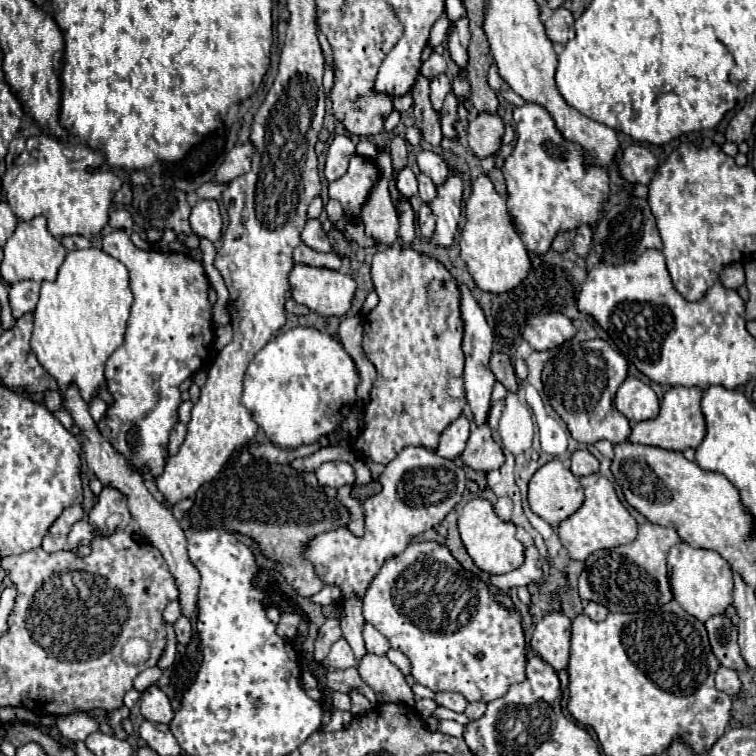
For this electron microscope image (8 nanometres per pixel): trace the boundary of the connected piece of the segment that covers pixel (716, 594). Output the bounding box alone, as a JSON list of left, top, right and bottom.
[668,542,734,622]

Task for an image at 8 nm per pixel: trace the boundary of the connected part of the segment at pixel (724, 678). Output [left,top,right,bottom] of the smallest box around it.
[716,666,740,696]

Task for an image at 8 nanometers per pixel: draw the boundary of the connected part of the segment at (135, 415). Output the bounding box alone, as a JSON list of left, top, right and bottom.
[98,230,214,476]

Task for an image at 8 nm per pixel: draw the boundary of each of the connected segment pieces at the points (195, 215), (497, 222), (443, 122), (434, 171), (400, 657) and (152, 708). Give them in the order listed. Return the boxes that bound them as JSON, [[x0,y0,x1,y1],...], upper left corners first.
[[190,200,222,242],[460,176,530,292],[440,94,456,138],[418,150,448,184],[386,649,410,676],[140,684,175,724]]

